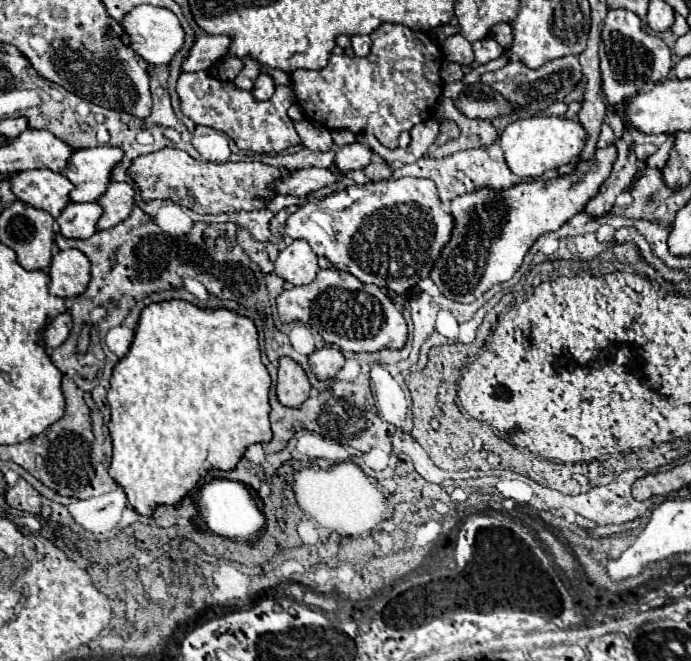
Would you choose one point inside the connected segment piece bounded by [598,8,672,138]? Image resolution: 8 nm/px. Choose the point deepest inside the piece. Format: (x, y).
(631, 60)

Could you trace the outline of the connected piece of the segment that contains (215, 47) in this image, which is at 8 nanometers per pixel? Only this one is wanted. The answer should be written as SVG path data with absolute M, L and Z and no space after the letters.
M198 36L194 40L194 46L190 48L188 56L182 62L182 72L196 72L196 70L208 70L216 60L226 56L228 46L232 38L228 36Z

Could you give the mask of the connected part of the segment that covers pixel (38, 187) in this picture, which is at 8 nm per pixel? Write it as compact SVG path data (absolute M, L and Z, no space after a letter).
M34 168L16 172L12 178L12 192L24 204L50 212L54 218L68 204L68 190L72 190L72 182L58 172L46 168Z

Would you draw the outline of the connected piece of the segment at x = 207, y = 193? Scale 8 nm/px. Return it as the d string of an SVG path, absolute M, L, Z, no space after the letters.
M166 146L162 150L138 156L128 174L136 184L144 202L150 200L172 200L174 204L186 206L198 214L222 214L238 210L258 210L264 208L272 194L268 186L288 174L278 166L264 166L262 162L202 162L188 156L184 150Z

